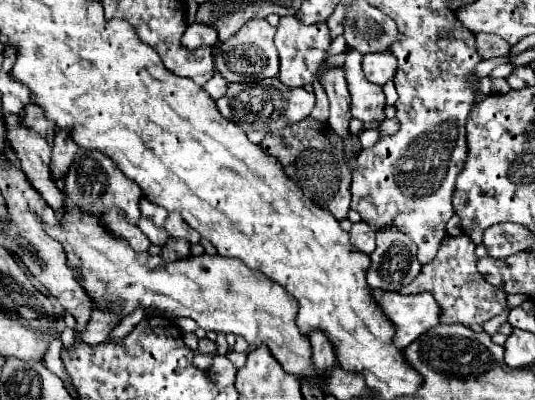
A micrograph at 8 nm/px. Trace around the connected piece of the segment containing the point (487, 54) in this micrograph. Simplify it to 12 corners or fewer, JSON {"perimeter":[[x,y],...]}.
{"perimeter":[[474,35],[482,59],[504,57],[510,45],[498,35]]}

